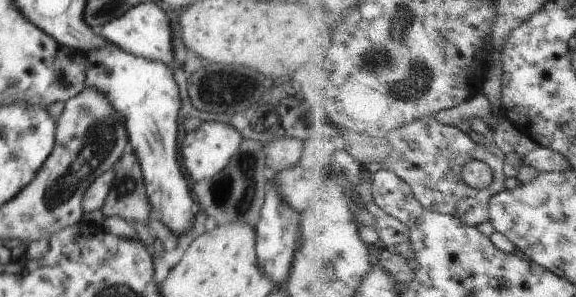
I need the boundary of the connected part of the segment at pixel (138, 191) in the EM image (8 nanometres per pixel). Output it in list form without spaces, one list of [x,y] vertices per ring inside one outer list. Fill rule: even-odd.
[[[130,147],[115,163],[112,182],[101,208],[104,216],[118,216],[129,222],[148,224],[148,216],[153,210],[146,195],[142,166]]]

